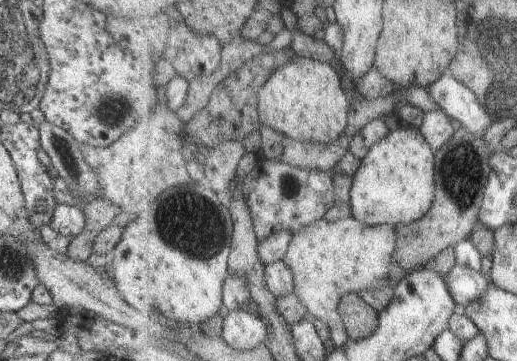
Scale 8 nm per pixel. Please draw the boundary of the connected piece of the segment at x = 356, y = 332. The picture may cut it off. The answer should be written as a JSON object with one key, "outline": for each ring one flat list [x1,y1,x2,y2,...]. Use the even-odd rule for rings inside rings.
{"outline":[[349,294,340,304,340,310,353,339,369,338,379,330,382,312,377,312,361,294]]}

